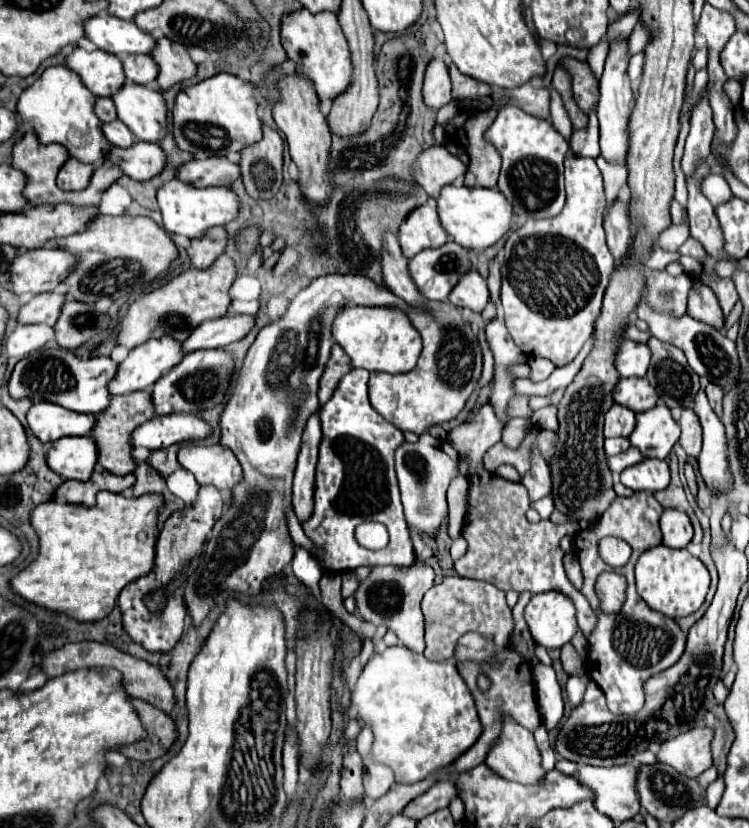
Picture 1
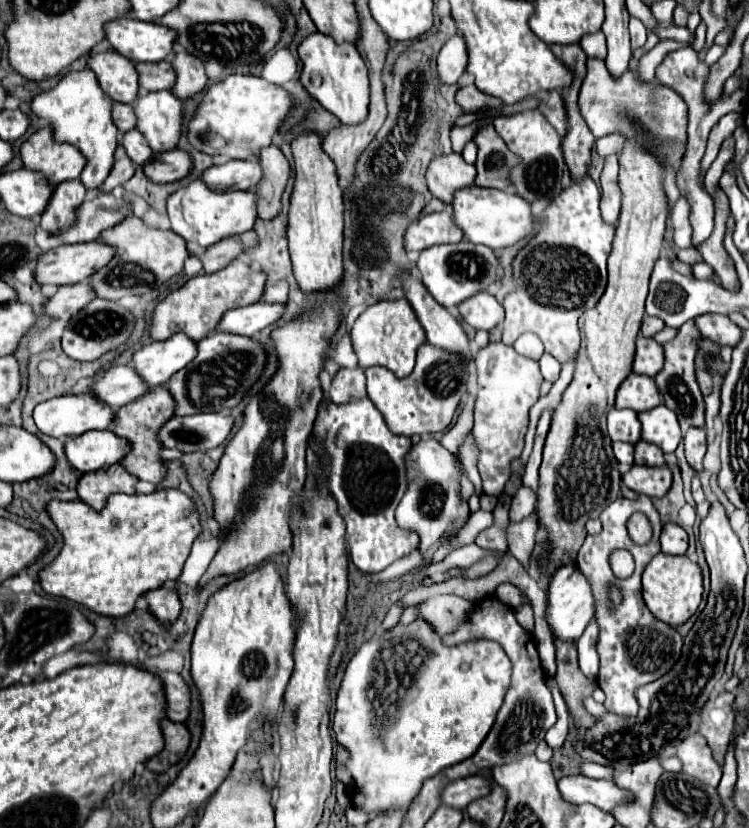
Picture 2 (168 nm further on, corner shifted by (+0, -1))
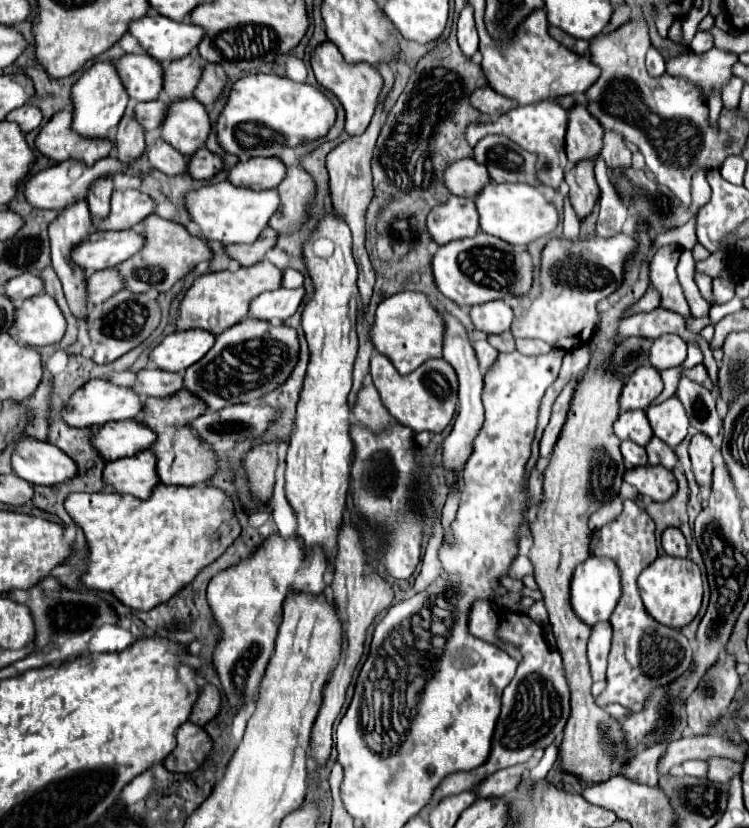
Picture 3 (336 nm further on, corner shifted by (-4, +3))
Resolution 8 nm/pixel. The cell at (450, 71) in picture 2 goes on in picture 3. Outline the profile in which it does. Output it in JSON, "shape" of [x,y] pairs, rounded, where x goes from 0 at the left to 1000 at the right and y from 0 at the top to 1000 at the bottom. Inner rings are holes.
{"shape":[[[625,5],[619,7],[619,12],[614,14],[614,22],[611,22],[611,53],[614,53],[614,60],[619,63],[619,68],[625,68],[625,70],[630,70],[638,60],[638,41],[636,41],[633,19],[630,19],[630,12],[625,10]]]}

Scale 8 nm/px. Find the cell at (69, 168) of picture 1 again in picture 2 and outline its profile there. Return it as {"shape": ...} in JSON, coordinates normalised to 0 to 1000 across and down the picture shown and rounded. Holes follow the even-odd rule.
{"shape":[[[104,215],[88,217],[75,225],[69,242],[59,254],[53,268],[53,273],[61,278],[64,285],[67,280],[77,280],[77,275],[88,275],[88,271],[99,271],[99,256],[104,246],[112,244],[112,237],[115,237],[115,227]]]}

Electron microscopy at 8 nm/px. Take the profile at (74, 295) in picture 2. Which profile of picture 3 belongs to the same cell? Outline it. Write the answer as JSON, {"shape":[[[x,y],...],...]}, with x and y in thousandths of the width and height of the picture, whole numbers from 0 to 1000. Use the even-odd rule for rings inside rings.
{"shape":[[[152,324],[147,326],[136,326],[136,329],[123,329],[115,333],[115,360],[117,367],[136,367],[139,362],[144,362],[152,353],[163,350],[163,336],[158,333],[158,329],[152,329]]]}

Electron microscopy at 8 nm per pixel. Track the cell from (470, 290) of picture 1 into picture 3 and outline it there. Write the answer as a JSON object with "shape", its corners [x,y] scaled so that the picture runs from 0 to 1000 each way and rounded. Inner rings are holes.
{"shape":[[[657,362],[649,367],[638,367],[628,372],[628,384],[633,394],[649,403],[670,403],[681,399],[684,391],[684,372],[670,362]]]}

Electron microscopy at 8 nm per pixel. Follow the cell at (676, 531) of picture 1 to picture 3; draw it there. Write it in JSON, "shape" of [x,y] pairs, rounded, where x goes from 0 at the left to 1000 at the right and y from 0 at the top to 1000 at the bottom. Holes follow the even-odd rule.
{"shape":[[[889,638],[884,645],[884,662],[895,671],[908,671],[913,674],[919,669],[919,657],[913,645],[905,638]]]}

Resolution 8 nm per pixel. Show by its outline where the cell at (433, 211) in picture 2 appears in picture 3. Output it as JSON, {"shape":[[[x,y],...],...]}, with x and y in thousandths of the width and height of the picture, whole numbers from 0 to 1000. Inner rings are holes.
{"shape":[[[601,237],[595,244],[574,254],[569,275],[582,295],[595,295],[603,290],[636,285],[638,256],[633,251],[633,242]]]}

